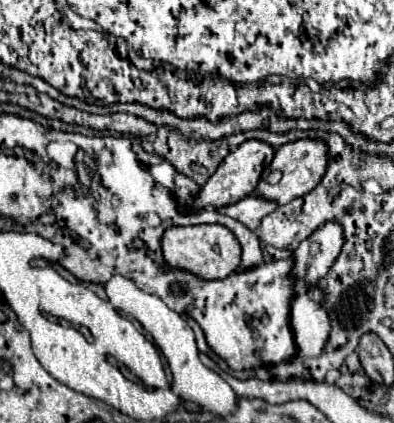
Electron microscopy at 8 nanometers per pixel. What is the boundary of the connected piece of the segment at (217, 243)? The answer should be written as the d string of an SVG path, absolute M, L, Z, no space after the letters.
M191 225L191 227L169 227L163 233L161 249L167 265L195 273L203 279L223 279L237 271L241 263L241 245L235 235L223 225Z

